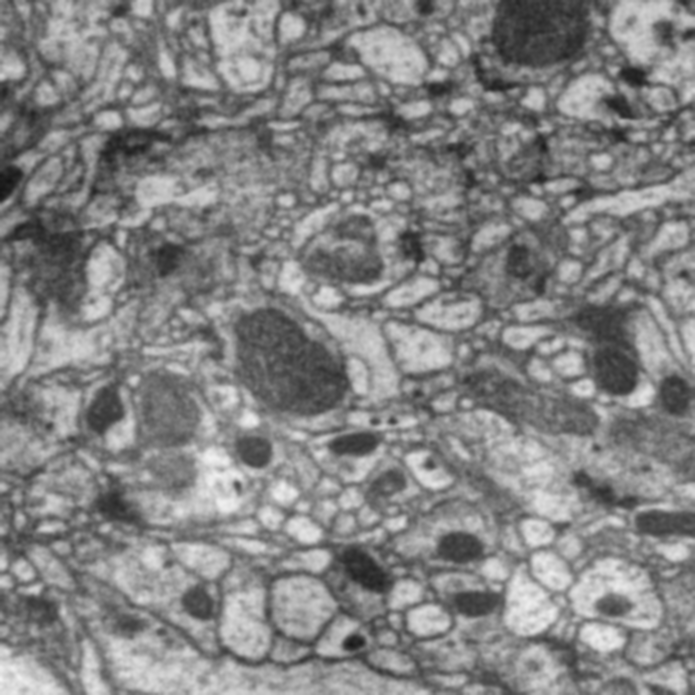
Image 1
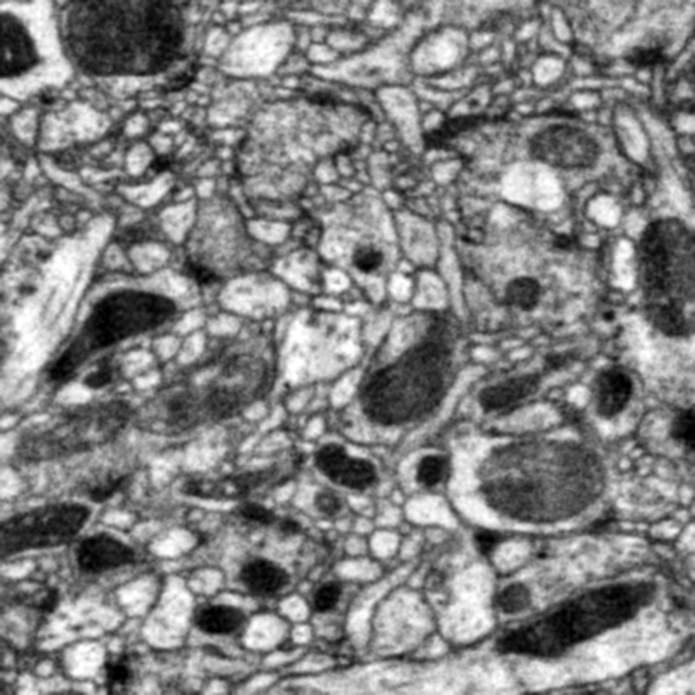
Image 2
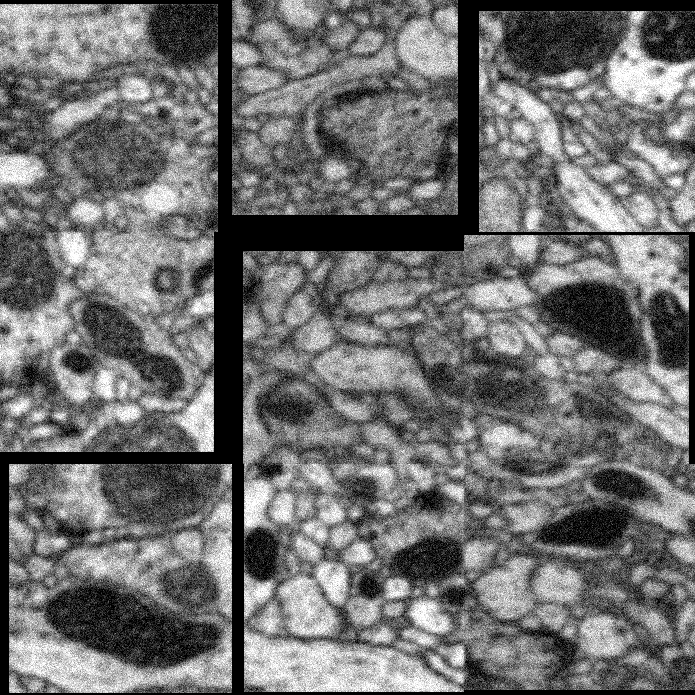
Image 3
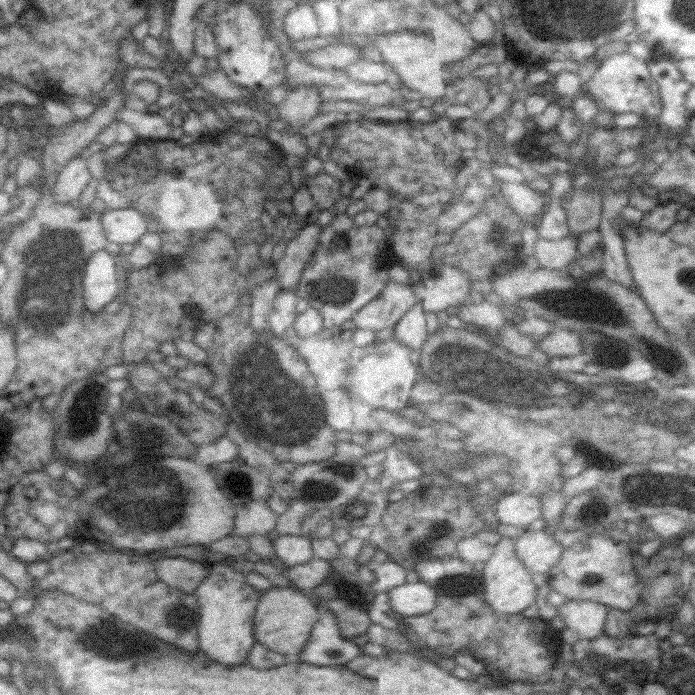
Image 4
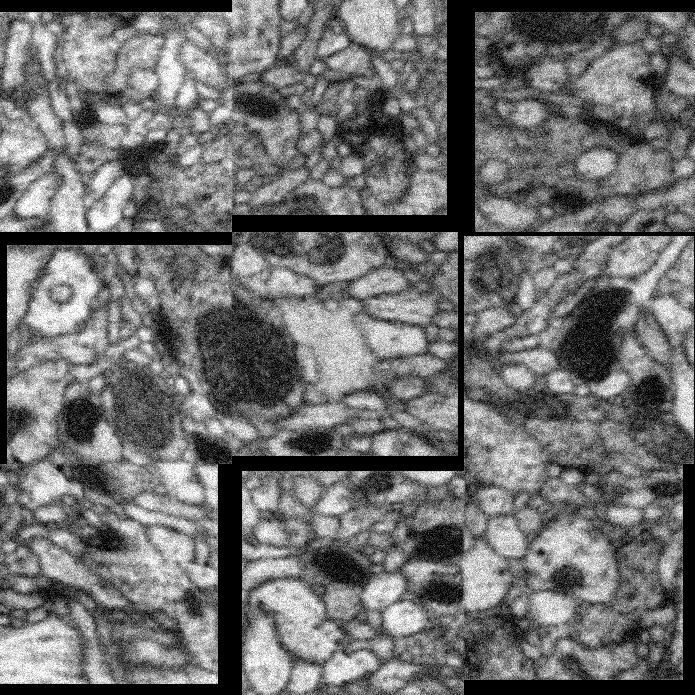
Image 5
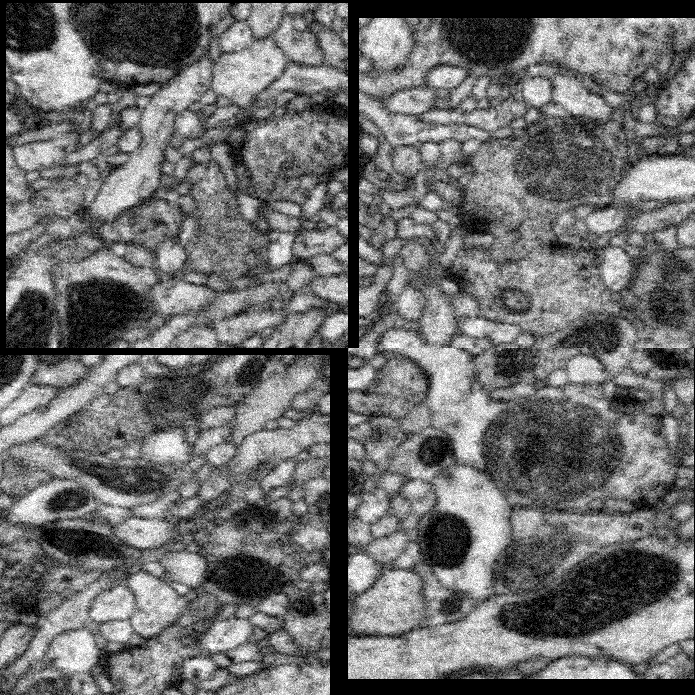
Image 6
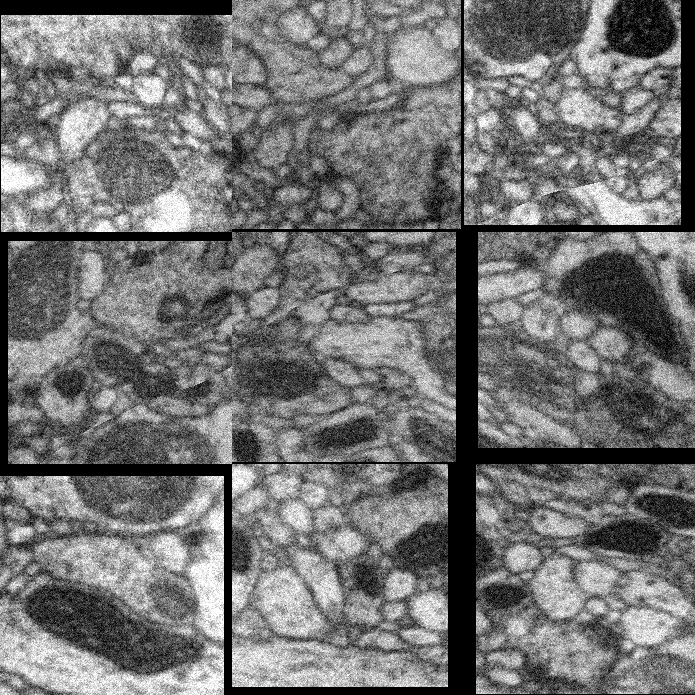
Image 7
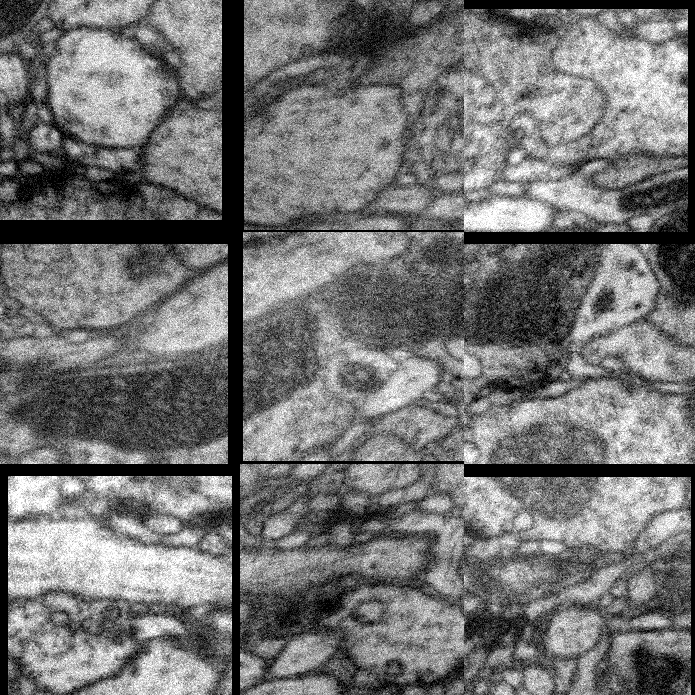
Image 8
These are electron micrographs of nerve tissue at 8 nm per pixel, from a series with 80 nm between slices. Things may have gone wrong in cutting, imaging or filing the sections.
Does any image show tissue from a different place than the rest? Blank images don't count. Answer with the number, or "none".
8

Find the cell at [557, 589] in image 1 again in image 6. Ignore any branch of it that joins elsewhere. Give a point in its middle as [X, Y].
[114, 604]

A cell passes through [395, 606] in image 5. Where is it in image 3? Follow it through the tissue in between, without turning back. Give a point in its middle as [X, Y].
[426, 613]

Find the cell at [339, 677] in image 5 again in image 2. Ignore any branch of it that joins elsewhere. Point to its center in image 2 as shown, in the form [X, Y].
[356, 644]

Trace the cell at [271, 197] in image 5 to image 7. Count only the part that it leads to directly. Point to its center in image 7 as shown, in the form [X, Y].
[248, 274]

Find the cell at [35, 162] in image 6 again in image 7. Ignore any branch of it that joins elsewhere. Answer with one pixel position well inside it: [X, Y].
[575, 107]

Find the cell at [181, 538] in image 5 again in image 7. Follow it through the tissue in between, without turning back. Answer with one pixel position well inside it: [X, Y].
[171, 551]

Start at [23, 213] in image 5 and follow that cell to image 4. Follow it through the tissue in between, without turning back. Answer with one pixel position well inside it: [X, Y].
[74, 176]

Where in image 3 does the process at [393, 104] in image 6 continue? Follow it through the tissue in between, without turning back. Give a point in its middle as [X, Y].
[257, 79]

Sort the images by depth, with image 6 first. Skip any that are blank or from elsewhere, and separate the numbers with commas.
6, 3, 7, 2, 4, 1, 5

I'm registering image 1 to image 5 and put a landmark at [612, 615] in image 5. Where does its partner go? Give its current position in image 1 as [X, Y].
[661, 641]

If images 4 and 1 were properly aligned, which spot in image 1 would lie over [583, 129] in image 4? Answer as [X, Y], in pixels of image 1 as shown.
[592, 145]

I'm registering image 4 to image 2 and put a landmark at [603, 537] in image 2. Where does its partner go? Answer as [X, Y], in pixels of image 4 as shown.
[87, 555]

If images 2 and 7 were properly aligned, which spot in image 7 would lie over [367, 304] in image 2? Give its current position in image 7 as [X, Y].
[332, 309]

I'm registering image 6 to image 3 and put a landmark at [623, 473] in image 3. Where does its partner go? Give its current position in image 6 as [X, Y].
[54, 498]

